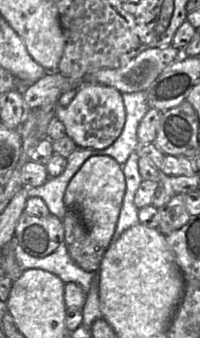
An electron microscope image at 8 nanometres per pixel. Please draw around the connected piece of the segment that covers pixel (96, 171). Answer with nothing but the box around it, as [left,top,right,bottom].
[64,156,126,248]

